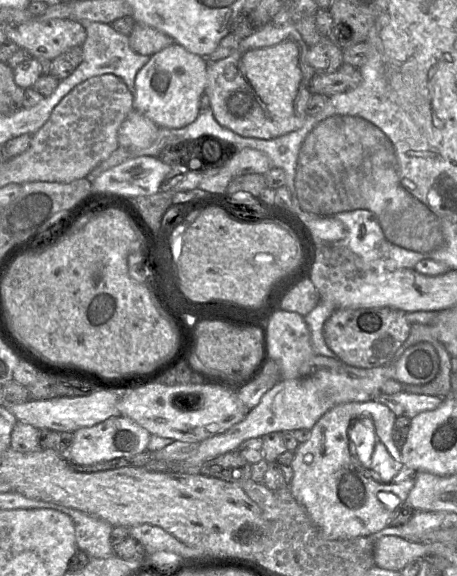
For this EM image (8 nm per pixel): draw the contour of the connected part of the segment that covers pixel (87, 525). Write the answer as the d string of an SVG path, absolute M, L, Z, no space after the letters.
M43 501L43 508L63 512L73 520L78 549L90 558L109 558L114 555L110 542L113 526L105 520L53 502Z

